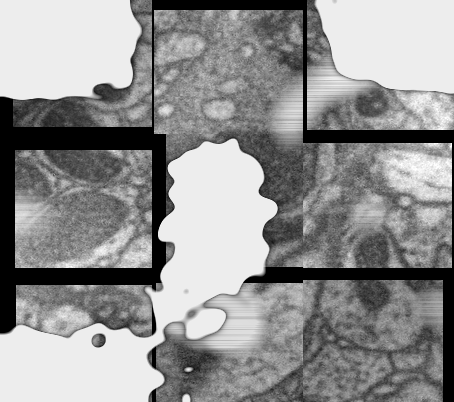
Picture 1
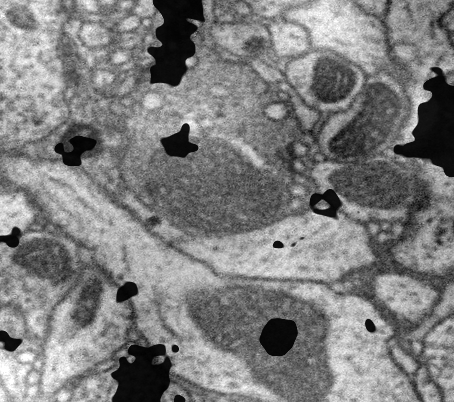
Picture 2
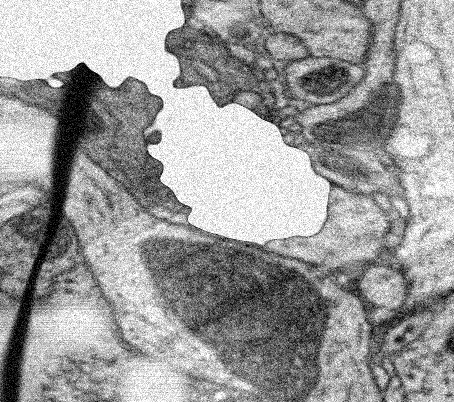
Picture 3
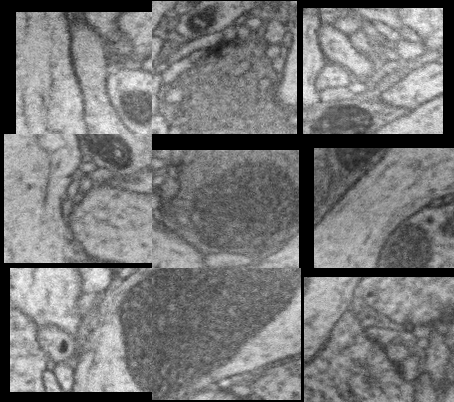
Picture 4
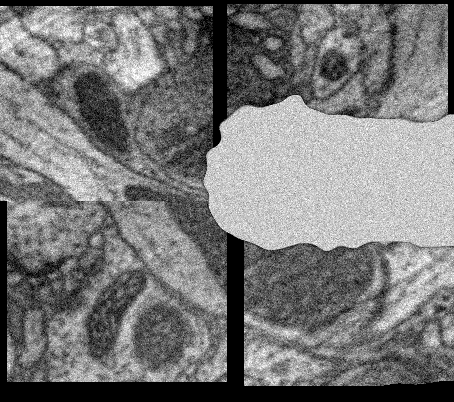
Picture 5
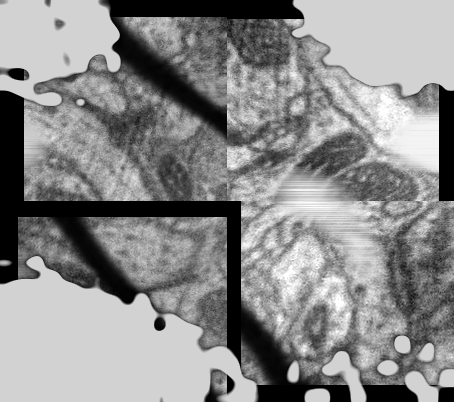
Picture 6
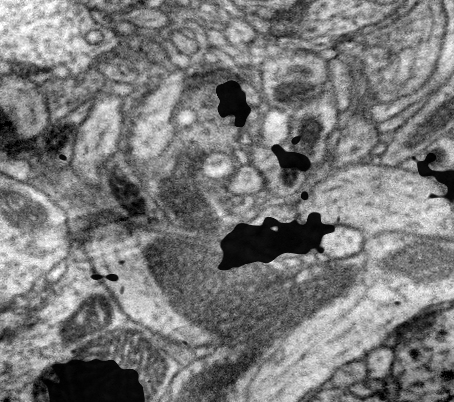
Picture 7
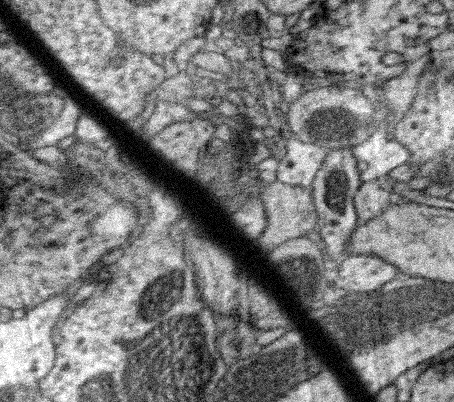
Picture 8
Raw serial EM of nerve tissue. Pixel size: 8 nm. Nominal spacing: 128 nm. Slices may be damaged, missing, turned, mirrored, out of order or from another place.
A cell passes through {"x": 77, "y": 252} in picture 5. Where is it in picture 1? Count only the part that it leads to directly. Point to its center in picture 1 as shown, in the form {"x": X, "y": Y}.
{"x": 419, "y": 232}

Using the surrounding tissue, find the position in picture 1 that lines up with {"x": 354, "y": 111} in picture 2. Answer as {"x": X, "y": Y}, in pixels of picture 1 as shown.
{"x": 99, "y": 117}

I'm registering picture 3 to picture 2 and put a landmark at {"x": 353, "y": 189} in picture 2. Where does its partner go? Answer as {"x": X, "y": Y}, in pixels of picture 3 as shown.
{"x": 354, "y": 174}

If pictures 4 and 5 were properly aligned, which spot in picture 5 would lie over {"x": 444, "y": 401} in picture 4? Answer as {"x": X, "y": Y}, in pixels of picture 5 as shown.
{"x": 35, "y": 346}

